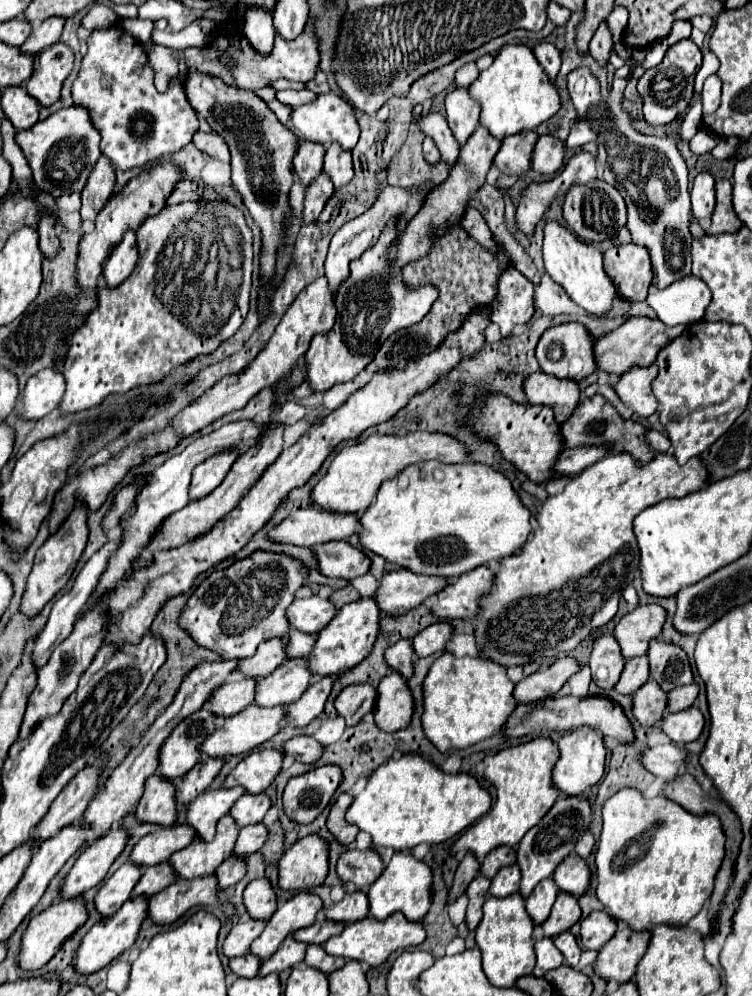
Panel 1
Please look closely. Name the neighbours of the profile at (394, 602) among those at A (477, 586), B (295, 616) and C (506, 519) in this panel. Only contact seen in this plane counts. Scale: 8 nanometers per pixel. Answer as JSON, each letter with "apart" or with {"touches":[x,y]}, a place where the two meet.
{"A":{"touches":[442,588]},"B":"apart","C":{"touches":[423,574]}}

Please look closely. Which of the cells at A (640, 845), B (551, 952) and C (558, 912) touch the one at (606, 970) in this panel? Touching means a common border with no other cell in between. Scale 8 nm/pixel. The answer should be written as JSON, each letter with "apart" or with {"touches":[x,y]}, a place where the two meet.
{"A":{"touches":[632,928]},"B":"apart","C":"apart"}

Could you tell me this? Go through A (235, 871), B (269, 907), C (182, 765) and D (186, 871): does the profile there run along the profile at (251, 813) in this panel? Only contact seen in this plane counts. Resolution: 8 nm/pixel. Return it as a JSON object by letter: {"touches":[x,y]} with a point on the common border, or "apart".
{"A":"apart","B":"apart","C":"apart","D":{"touches":[234,820]}}

